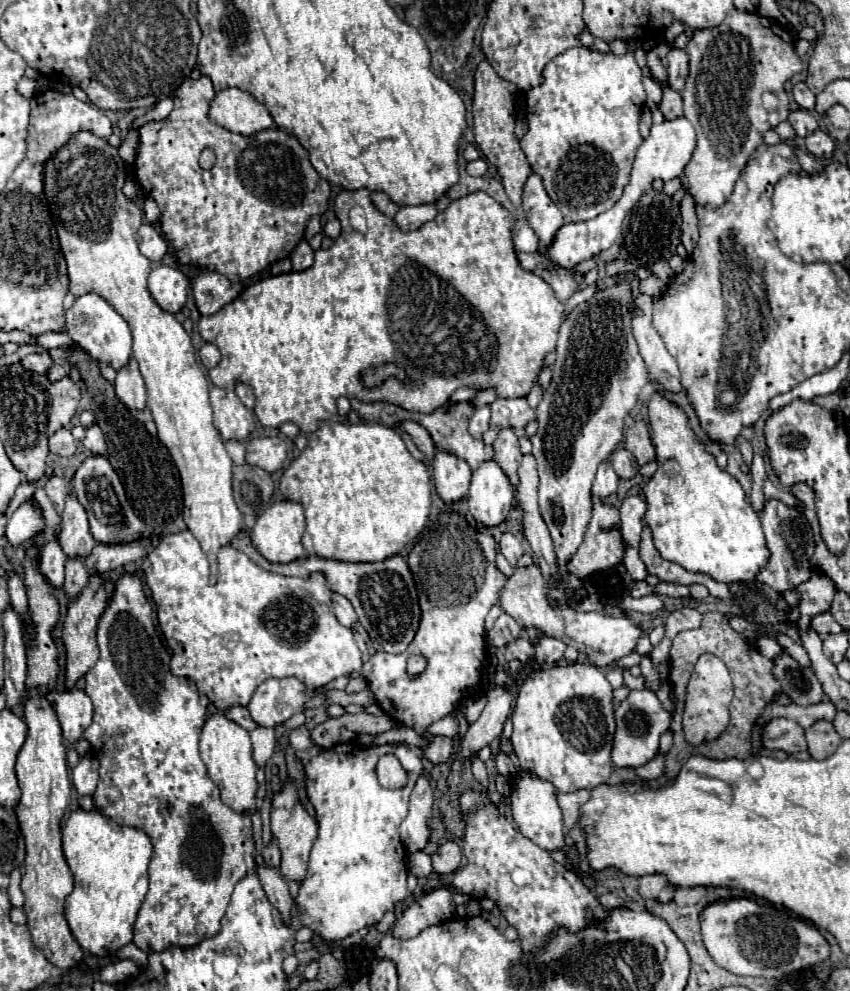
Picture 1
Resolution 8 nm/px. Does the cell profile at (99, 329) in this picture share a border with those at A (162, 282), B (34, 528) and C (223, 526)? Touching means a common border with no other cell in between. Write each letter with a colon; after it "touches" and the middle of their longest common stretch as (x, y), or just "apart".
A: apart
B: apart
C: touches (116, 311)

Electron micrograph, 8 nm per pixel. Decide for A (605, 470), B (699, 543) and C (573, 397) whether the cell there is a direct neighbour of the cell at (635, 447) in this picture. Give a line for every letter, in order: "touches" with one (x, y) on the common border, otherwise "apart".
A: apart
B: touches (652, 441)
C: touches (623, 434)

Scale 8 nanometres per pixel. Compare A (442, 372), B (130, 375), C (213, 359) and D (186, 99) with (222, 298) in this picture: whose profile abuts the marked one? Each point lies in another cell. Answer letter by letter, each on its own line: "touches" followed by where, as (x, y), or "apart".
A: touches (224, 304)
B: apart
C: apart
D: touches (222, 275)

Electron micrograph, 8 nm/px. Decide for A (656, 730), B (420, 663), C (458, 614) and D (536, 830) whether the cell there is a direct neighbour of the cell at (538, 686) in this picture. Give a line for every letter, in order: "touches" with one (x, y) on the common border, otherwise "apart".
A: touches (613, 736)
B: apart
C: apart
D: touches (541, 779)

